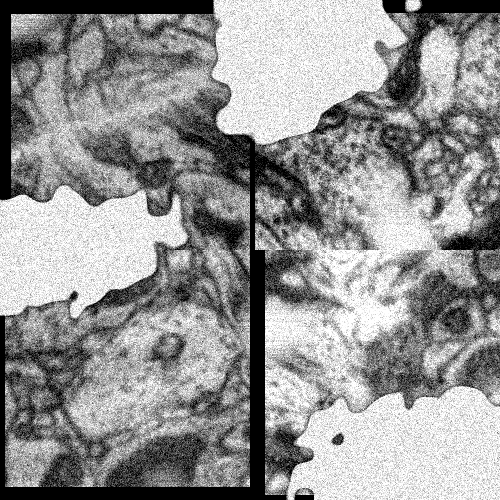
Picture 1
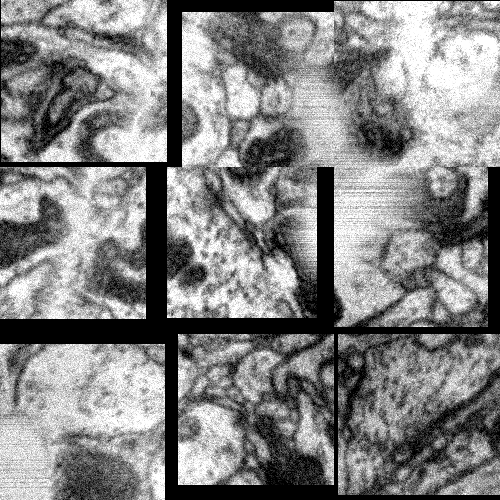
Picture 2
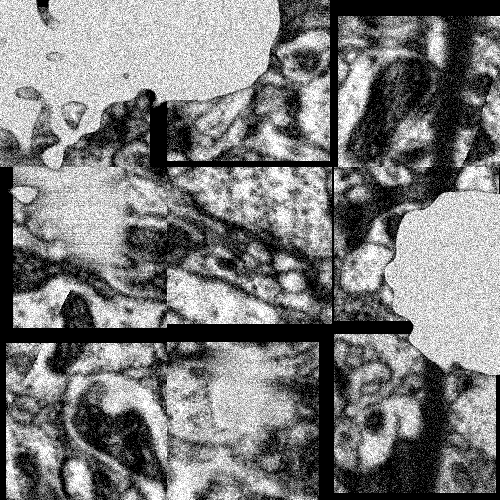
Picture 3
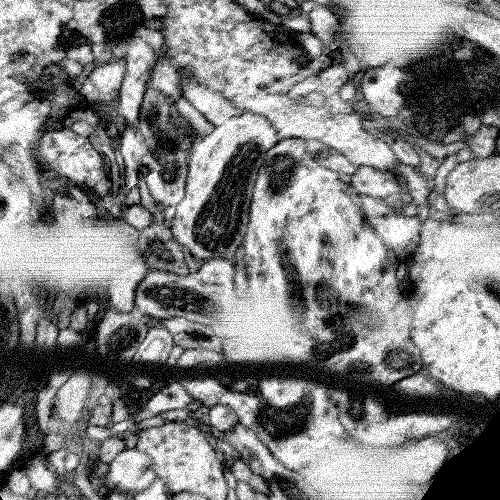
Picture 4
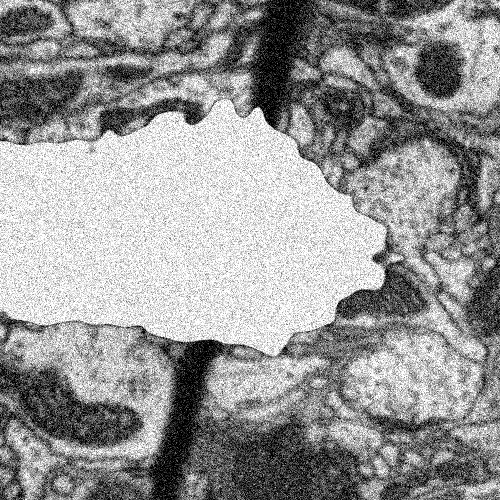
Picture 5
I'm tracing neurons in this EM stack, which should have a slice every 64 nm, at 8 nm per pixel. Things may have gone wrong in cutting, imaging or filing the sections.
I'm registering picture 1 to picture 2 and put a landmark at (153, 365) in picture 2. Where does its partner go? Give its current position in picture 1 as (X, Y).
(100, 355)

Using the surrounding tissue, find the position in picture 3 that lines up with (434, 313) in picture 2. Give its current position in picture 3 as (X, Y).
(235, 139)

